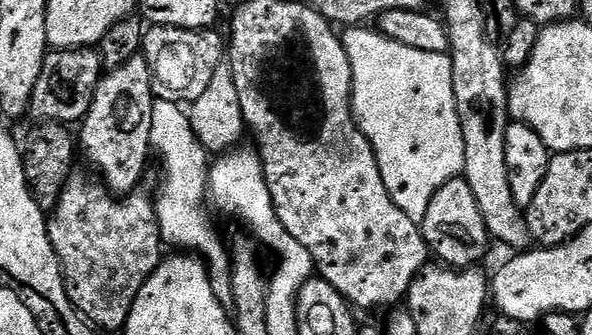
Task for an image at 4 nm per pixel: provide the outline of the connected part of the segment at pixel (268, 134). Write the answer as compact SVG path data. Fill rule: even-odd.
M328 21L322 25L322 37L318 37L318 33L306 33L306 37L302 37L302 45L298 45L298 53L286 53L286 61L258 61L258 57L250 57L250 53L246 53L242 45L238 45L238 49L234 49L234 58L228 61L228 66L231 75L234 76L236 91L239 93L241 118L249 135L251 133L254 136L253 144L256 146L262 177L266 181L268 201L274 207L279 223L287 229L289 235L292 235L292 239L298 241L300 246L308 251L319 278L326 280L351 306L359 305L362 309L374 309L377 305L394 305L397 301L399 304L405 298L406 292L410 290L410 284L427 264L428 248L425 239L422 238L419 222L408 219L408 215L404 215L404 211L400 211L400 207L392 203L382 182L376 159L370 152L370 144L366 142L365 135L357 127L354 110L350 107L352 71L339 34L334 32L331 22Z

